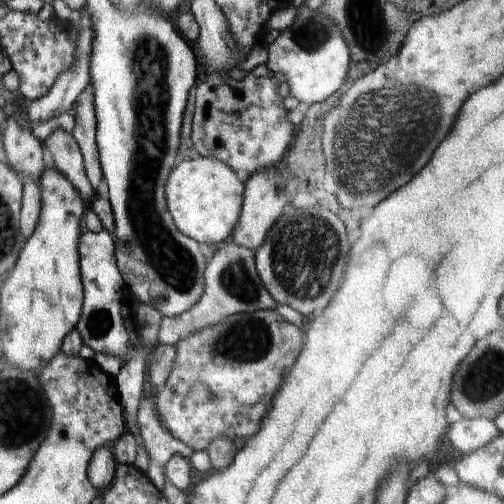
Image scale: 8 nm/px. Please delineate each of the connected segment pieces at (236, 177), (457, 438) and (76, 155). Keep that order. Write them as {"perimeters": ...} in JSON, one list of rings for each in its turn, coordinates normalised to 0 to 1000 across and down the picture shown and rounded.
{"perimeters":[[[[395,312],[347,327],[331,357],[331,415],[351,454],[391,476],[413,500],[417,490],[458,470],[478,427],[484,393],[484,349],[452,323]]],[[[917,827],[891,841],[885,865],[923,903],[964,885],[990,859],[966,829]]],[[[115,256],[83,284],[99,300],[109,335],[143,363],[159,393],[177,407],[190,385],[175,357],[159,292],[143,264]]]]}

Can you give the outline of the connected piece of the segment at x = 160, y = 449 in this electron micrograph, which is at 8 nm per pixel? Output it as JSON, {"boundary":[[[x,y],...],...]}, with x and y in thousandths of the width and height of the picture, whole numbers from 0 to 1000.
{"boundary":[[[290,760],[268,833],[274,839],[272,847],[278,851],[286,885],[302,909],[288,935],[302,960],[321,974],[325,956],[331,954],[321,935],[327,921],[349,901],[365,901],[369,907],[381,905],[383,893],[325,849],[308,804],[308,782],[310,776]]]}

